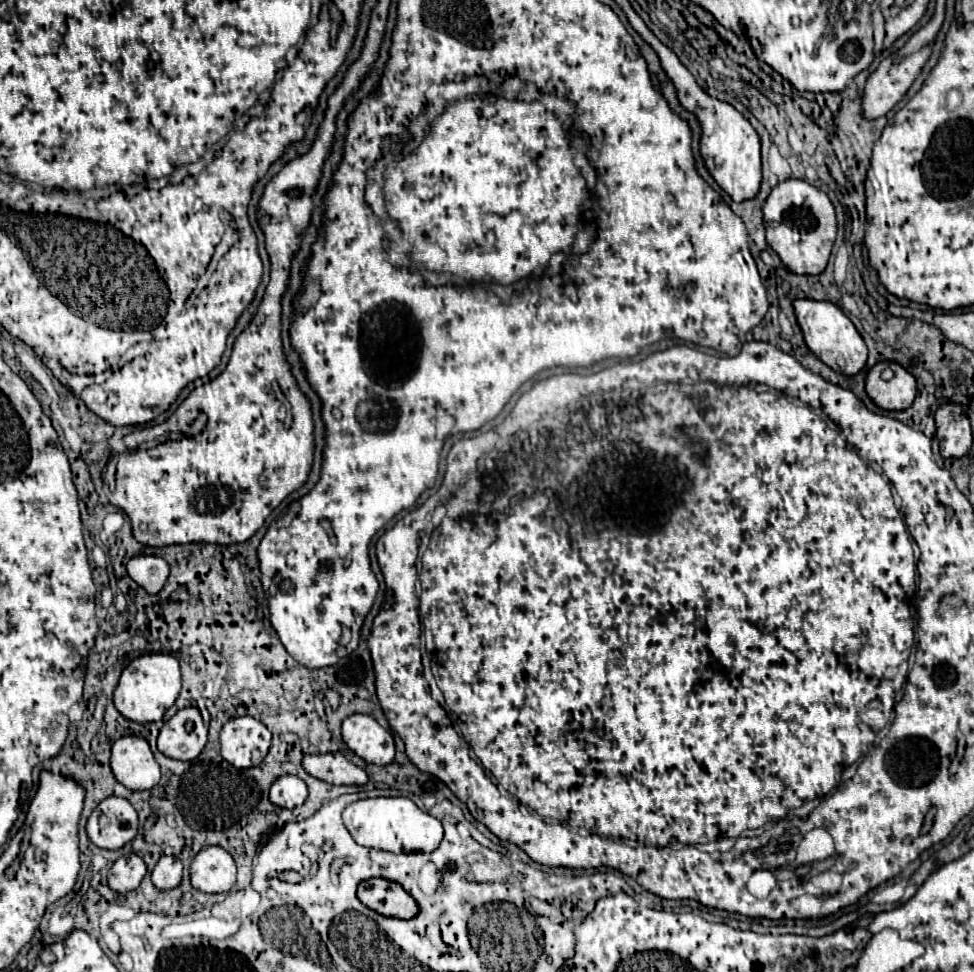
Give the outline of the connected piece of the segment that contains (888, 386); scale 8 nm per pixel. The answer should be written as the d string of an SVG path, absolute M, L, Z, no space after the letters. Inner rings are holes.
M877 362L867 372L867 394L883 410L905 410L913 404L917 394L915 378L897 362ZM891 368L895 376L885 382L881 380L881 370Z

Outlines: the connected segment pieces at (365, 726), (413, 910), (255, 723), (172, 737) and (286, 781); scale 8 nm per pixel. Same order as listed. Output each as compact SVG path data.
M353 714L343 720L343 742L365 762L387 766L395 758L395 742L373 716Z
M371 878L359 884L357 896L365 902L367 908L391 916L391 918L415 918L419 914L419 906L413 896L397 882L385 878Z
M253 716L231 718L221 730L221 756L235 768L259 766L271 748L271 732Z
M193 706L179 710L159 732L157 748L169 758L193 760L207 744L207 726L201 712Z
M281 776L269 790L269 800L281 808L295 808L307 800L307 784L299 776Z

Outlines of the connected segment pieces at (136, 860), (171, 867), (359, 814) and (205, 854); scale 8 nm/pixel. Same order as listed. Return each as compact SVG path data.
M127 854L115 860L109 870L109 888L119 894L135 890L147 872L145 862L137 854Z
M161 856L151 874L153 884L161 890L175 888L181 882L181 870L183 870L183 864L175 856Z
M365 798L349 804L343 812L343 822L361 846L371 846L377 850L401 854L401 852L433 852L443 840L441 822L429 812L421 810L409 798Z
M221 846L203 848L191 862L191 884L207 894L229 892L235 884L235 874L235 862Z

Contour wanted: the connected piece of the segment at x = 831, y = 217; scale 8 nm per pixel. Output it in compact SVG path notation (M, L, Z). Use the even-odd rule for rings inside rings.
M787 178L779 182L763 204L763 220L767 226L767 244L779 254L781 262L795 274L821 274L831 256L837 234L835 208L827 194L805 180Z

